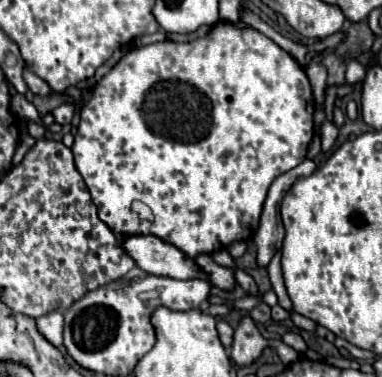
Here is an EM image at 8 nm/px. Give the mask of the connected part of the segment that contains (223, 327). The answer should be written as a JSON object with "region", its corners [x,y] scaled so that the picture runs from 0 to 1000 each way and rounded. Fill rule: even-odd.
{"region":[[[573,846],[568,851],[568,878],[573,878],[573,899],[579,899],[584,920],[605,926],[605,915],[610,915],[610,867],[594,851]]]}

